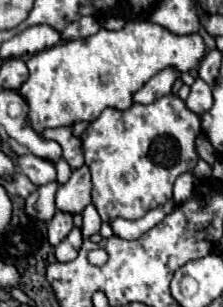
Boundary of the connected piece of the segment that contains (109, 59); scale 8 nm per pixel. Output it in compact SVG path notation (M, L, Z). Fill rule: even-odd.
M136 19L136 21L128 21L126 27L120 31L100 29L96 35L90 35L86 39L62 41L52 49L44 49L32 55L26 61L30 69L30 77L18 91L28 101L32 127L40 133L46 127L70 127L78 121L92 123L94 119L98 119L98 113L102 113L102 109L106 107L124 111L130 105L134 105L134 93L142 89L142 85L158 71L170 65L176 67L178 71L190 71L200 65L202 57L204 57L204 41L198 33L174 35L156 23Z

